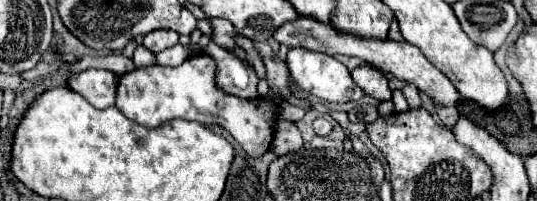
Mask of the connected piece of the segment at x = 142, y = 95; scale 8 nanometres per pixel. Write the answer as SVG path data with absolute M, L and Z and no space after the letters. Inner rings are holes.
M203 53L187 59L177 67L149 65L141 69L133 69L119 77L117 83L117 103L115 107L127 115L127 119L143 125L143 127L161 127L173 119L197 121L203 125L221 125L225 127L235 141L247 151L251 157L261 157L273 139L271 121L277 115L277 107L263 99L237 99L233 95L225 95L215 85L215 63Z

